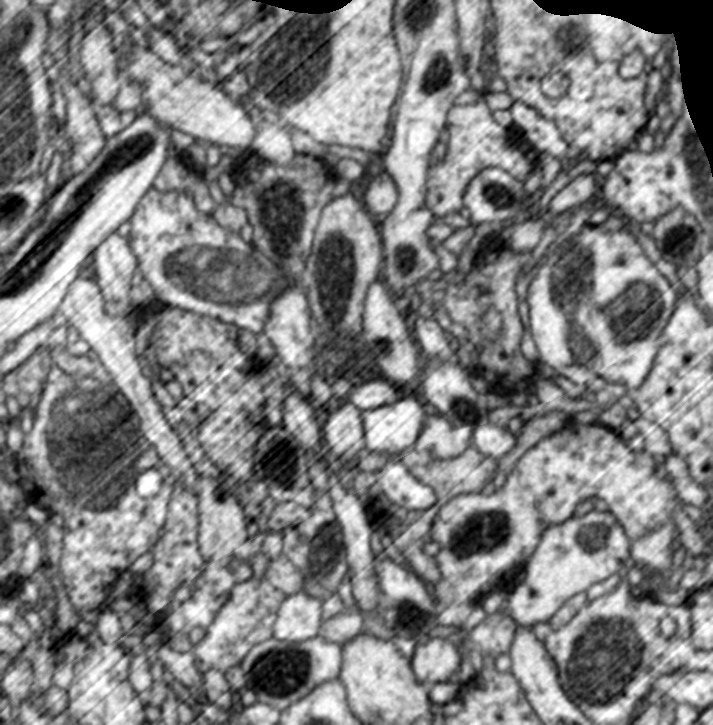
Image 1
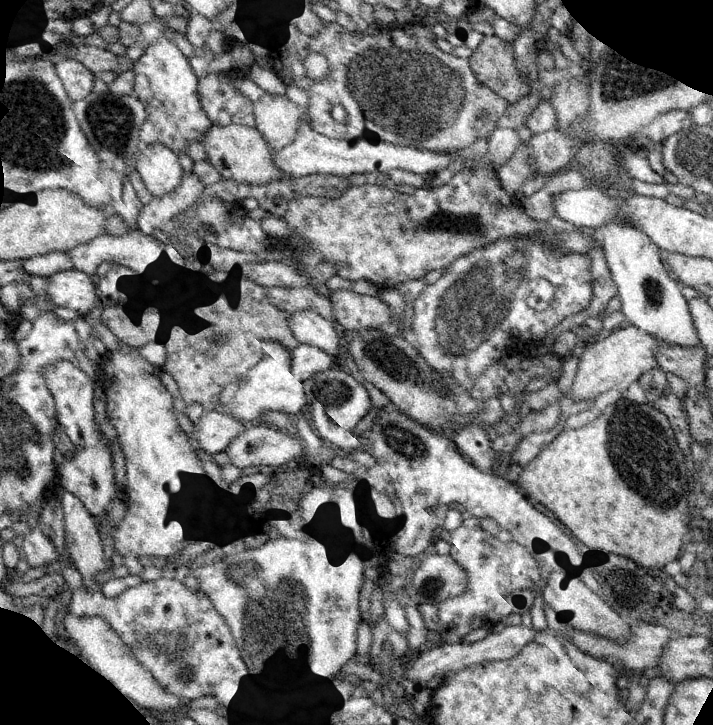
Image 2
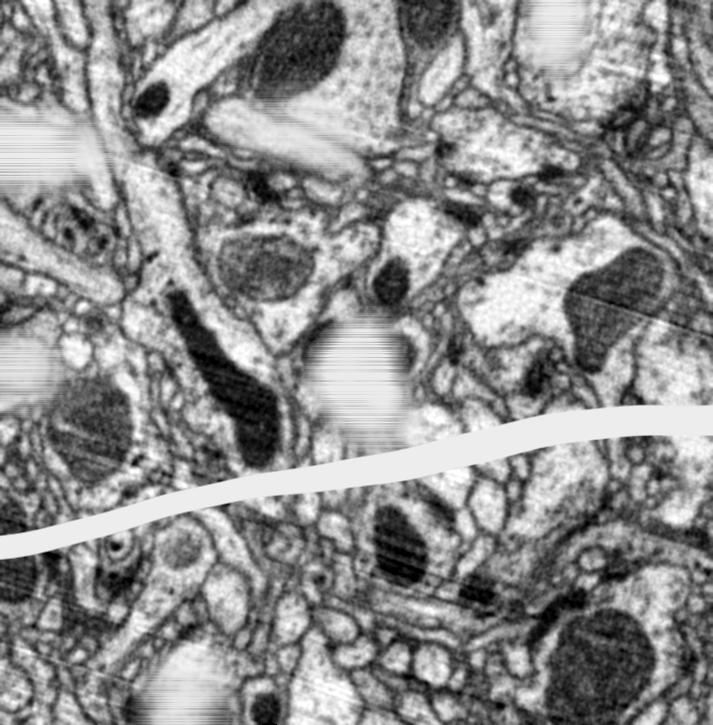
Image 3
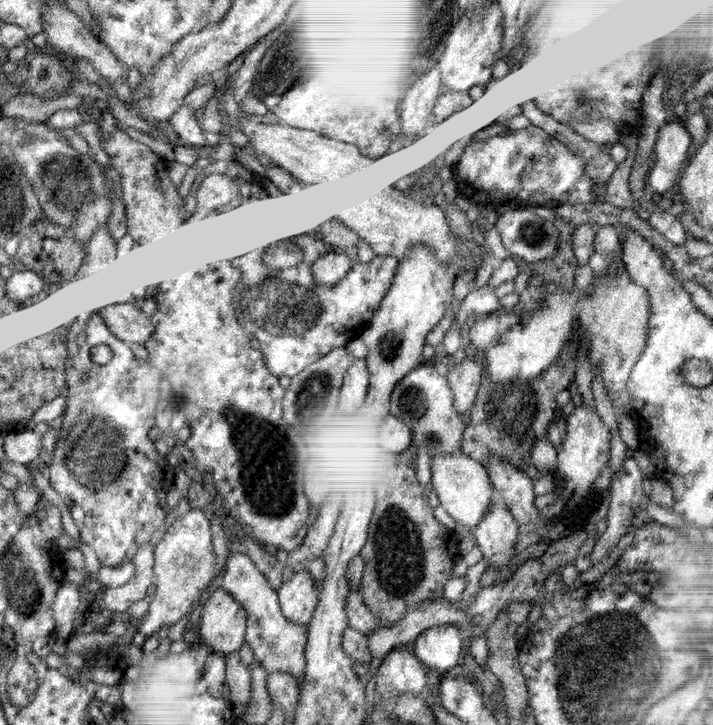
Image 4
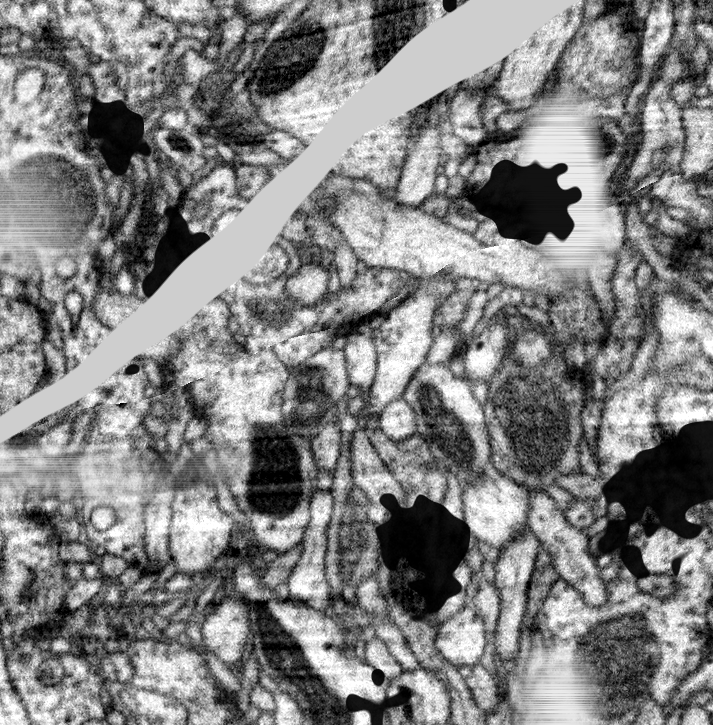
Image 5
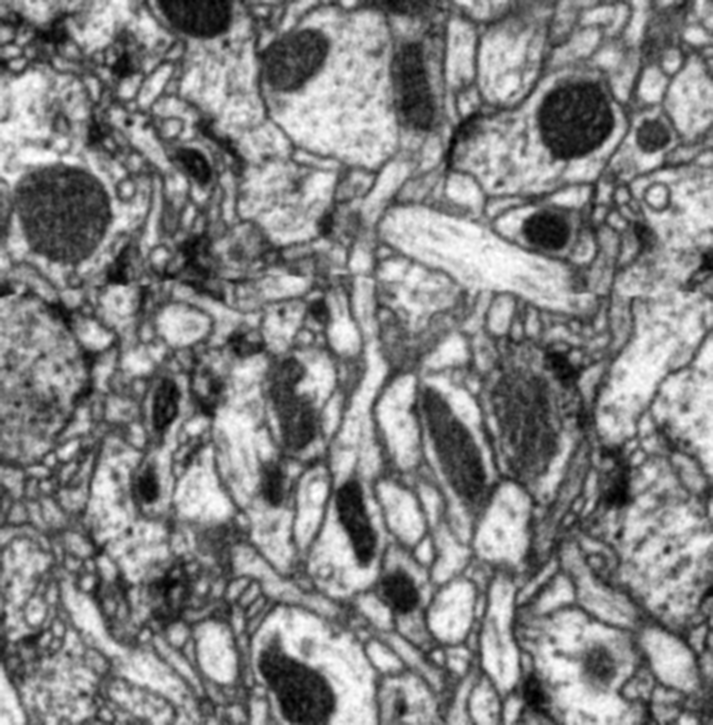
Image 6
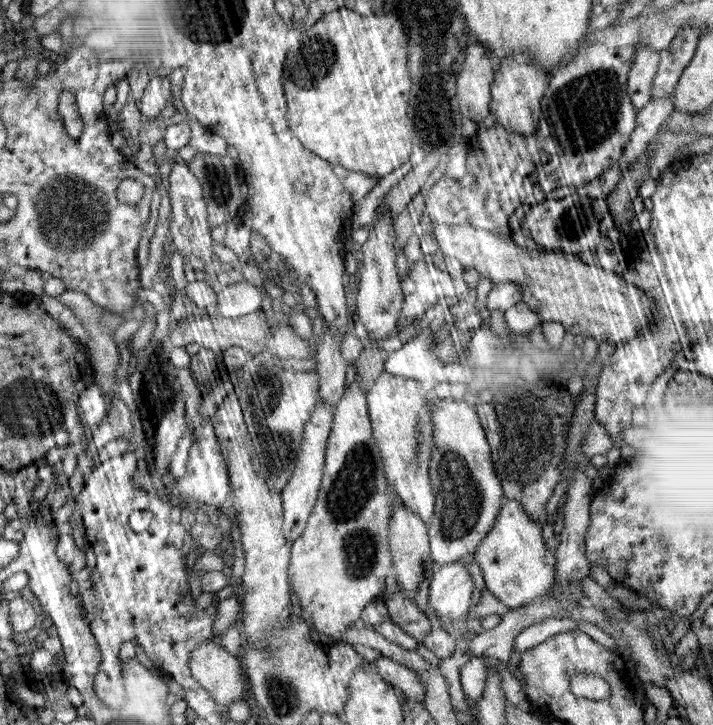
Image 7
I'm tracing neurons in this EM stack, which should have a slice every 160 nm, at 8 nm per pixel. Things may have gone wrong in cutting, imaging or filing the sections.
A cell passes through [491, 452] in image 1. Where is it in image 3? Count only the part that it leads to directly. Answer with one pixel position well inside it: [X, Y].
[489, 501]

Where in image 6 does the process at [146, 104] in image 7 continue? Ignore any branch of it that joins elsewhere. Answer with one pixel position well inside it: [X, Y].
[153, 86]

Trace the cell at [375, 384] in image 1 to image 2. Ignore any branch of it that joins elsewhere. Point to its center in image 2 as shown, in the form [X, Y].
[306, 360]

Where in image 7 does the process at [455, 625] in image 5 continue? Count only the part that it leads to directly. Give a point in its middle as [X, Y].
[451, 593]

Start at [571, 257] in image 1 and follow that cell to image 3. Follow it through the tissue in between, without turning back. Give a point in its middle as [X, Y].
[593, 292]

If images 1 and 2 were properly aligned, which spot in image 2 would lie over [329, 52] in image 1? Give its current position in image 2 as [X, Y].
[635, 491]

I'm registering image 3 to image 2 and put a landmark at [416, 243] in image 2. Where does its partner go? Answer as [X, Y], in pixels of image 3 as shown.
[224, 345]

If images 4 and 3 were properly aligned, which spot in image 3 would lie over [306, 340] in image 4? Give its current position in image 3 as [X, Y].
[293, 304]

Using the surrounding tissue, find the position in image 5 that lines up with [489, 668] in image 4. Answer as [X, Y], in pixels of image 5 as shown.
[507, 668]

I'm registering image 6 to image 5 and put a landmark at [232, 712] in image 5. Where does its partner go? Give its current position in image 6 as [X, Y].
[224, 705]

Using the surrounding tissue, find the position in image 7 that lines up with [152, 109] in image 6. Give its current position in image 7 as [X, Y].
[164, 109]

